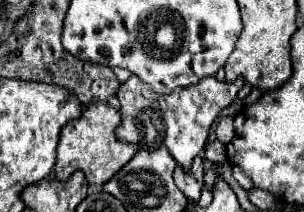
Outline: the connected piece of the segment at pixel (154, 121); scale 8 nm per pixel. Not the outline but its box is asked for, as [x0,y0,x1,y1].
[116,75,232,171]

